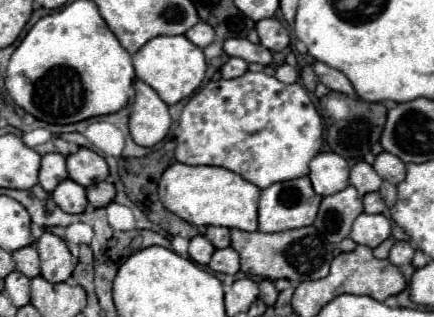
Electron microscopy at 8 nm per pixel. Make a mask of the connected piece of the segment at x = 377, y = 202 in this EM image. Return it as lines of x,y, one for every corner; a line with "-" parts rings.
379,192
365,194
363,204
365,204
365,212
367,212
367,214
381,214
381,212
385,210
385,202
383,202
383,198
381,198

